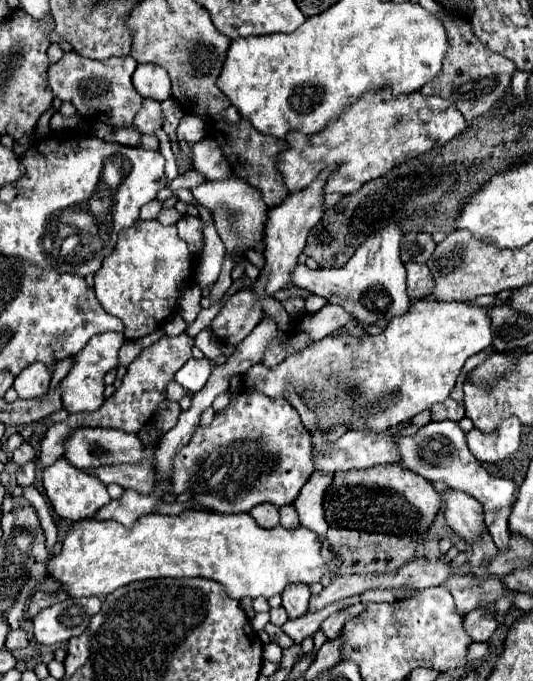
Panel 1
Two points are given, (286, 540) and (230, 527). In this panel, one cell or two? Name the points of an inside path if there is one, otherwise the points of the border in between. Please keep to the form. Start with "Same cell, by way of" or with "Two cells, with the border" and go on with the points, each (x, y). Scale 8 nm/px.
Same cell, by way of (230, 530)

